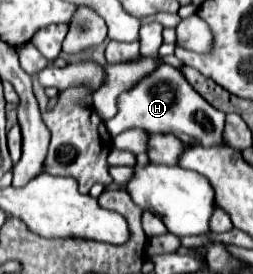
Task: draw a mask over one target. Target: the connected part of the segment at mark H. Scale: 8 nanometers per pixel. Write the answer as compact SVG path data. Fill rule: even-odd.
M159 63L153 73L117 97L117 115L107 123L107 129L113 137L127 129L145 129L149 133L171 133L187 143L217 145L223 143L223 123L223 113L193 89L177 67Z

